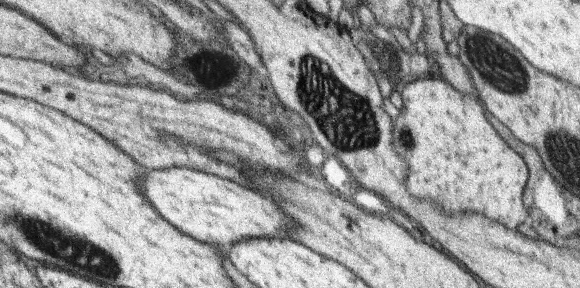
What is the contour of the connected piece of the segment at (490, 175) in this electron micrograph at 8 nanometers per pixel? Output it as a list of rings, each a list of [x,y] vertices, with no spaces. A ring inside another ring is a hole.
[[[443,79],[415,80],[401,92],[404,107],[395,120],[393,138],[395,150],[409,162],[407,188],[413,196],[427,196],[445,206],[445,210],[459,210],[458,213],[481,213],[492,221],[516,230],[519,224],[528,220],[528,212],[522,200],[529,179],[523,158],[505,144],[495,128],[485,118],[481,103],[473,96],[457,92]]]

